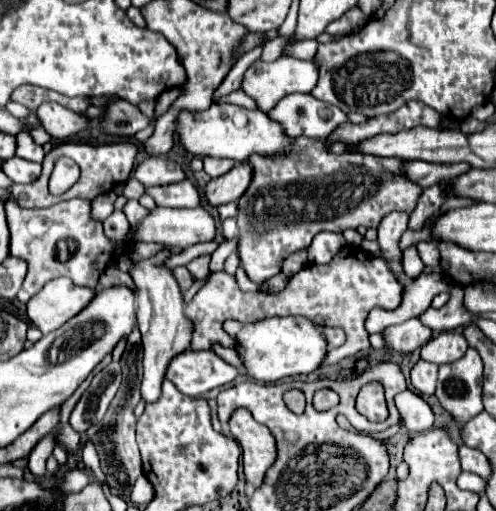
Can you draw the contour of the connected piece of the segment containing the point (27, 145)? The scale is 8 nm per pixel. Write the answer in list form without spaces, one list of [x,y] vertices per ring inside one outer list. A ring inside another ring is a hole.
[[[18,132],[16,134],[16,146],[18,146],[16,156],[22,156],[22,158],[32,160],[32,162],[42,162],[44,150],[42,150],[42,146],[38,146],[38,144],[32,142],[32,138],[30,138],[28,132]]]

